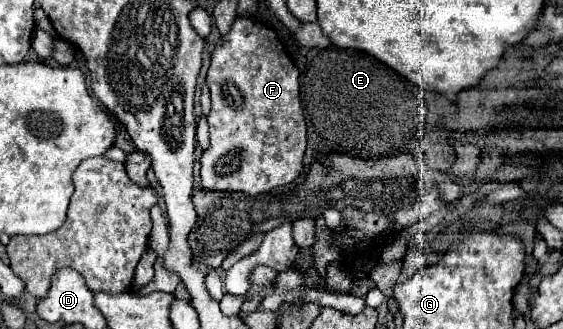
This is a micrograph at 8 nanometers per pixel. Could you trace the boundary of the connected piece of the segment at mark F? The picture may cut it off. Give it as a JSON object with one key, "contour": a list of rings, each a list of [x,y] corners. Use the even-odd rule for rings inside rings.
{"contour":[[[238,17],[224,35],[214,53],[206,75],[212,109],[208,113],[210,147],[200,159],[202,189],[210,191],[244,191],[258,195],[292,183],[302,173],[306,151],[306,119],[300,103],[300,73],[284,51],[276,33],[250,17]]]}

